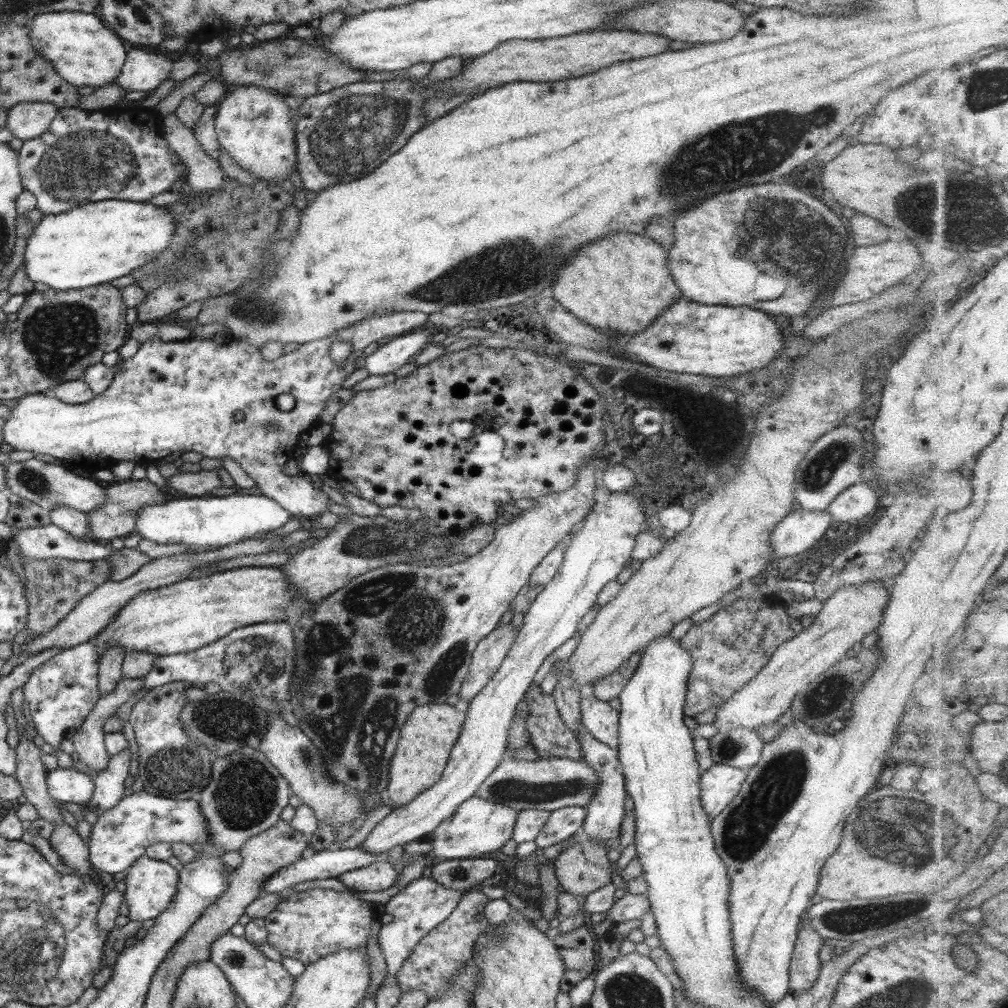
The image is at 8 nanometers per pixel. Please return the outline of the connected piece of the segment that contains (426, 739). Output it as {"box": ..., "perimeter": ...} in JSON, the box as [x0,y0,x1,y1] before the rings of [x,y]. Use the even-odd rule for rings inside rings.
{"box":[387,703,467,809],"perimeter":[[[428,703],[416,707],[401,728],[398,746],[390,762],[390,784],[387,788],[393,809],[405,806],[417,795],[440,781],[465,723],[467,704]]]}

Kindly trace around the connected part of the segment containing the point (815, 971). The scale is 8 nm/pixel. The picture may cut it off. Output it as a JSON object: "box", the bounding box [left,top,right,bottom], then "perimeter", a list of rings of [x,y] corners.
{"box":[789,921,824,992],"perimeter":[[[802,921],[789,964],[790,992],[806,992],[818,980],[822,962],[818,958],[824,938]]]}

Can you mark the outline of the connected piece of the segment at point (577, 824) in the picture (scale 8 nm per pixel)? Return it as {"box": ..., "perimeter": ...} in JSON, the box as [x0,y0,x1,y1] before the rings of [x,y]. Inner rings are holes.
{"box":[535,806,586,848],"perimeter":[[[580,806],[565,807],[551,813],[546,827],[535,838],[537,848],[546,848],[562,843],[582,830],[586,819],[586,808]]]}

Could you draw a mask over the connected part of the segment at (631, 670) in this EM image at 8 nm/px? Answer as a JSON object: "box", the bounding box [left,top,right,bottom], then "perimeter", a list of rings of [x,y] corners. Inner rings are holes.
{"box":[592,652,642,702],"perimeter":[[[637,652],[631,656],[625,663],[622,663],[610,676],[605,676],[602,680],[592,684],[594,696],[601,701],[610,702],[614,698],[619,698],[619,694],[626,686],[628,680],[636,672],[638,665],[641,664],[642,653]]]}

